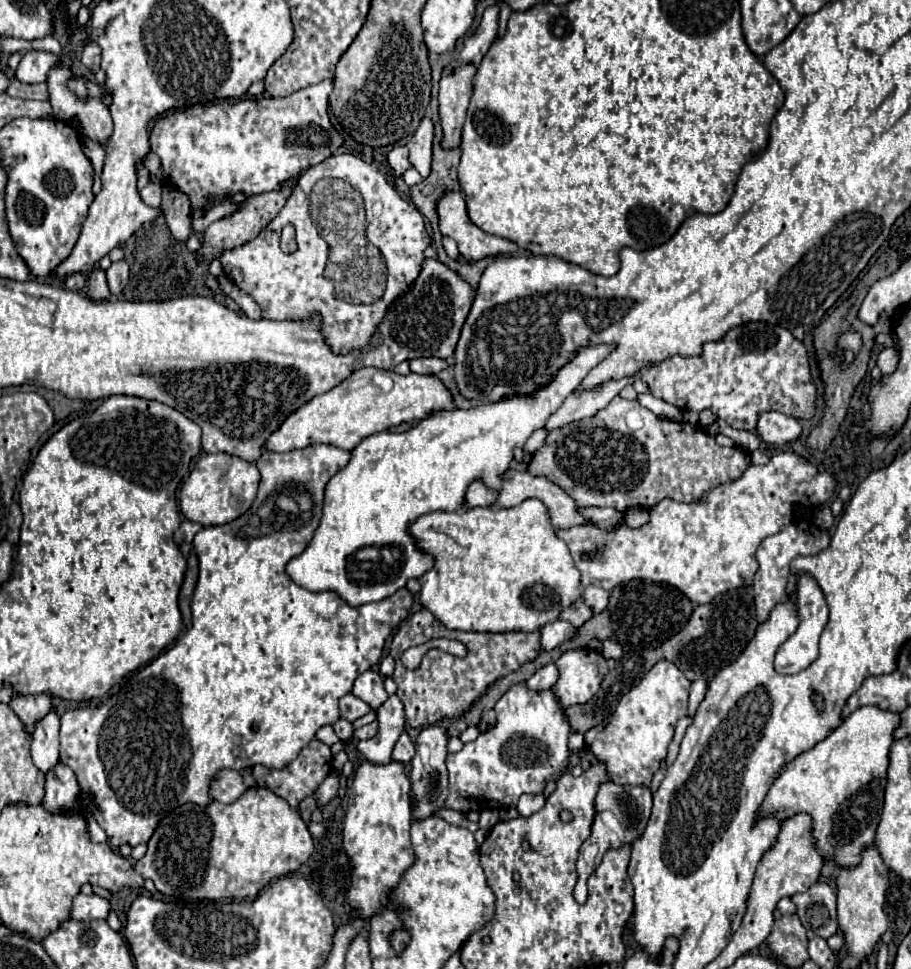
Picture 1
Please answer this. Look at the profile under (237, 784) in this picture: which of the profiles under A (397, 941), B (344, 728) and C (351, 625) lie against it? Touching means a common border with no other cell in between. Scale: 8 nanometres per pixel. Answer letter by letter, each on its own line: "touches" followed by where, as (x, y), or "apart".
A: apart
B: apart
C: touches (216, 777)

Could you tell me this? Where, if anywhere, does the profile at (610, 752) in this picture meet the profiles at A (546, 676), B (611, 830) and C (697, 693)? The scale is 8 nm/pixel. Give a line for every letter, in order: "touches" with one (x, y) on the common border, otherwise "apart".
A: apart
B: touches (630, 784)
C: touches (688, 698)

